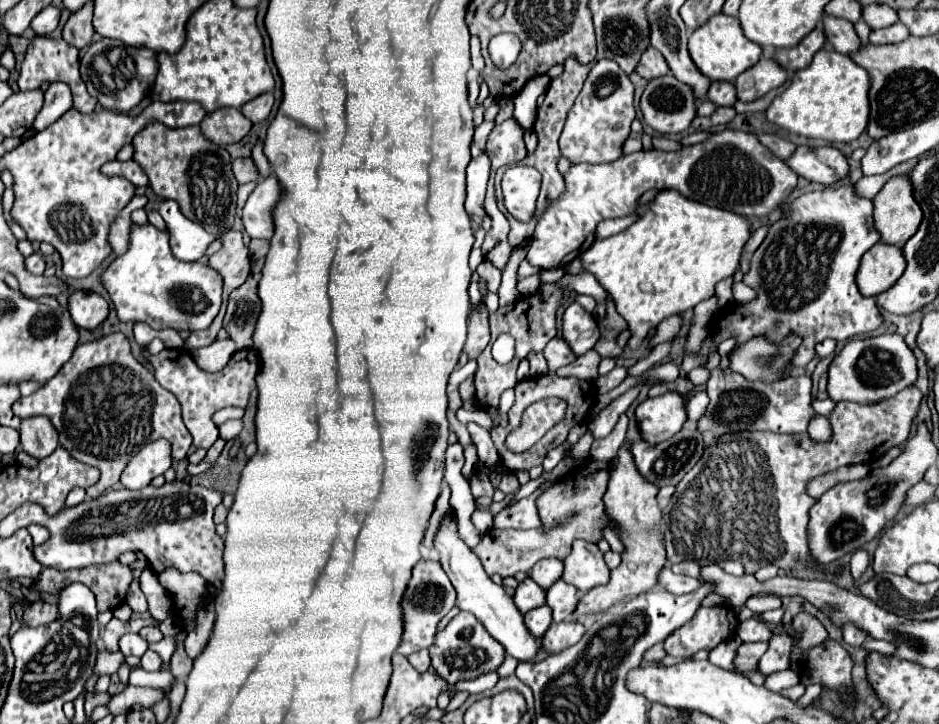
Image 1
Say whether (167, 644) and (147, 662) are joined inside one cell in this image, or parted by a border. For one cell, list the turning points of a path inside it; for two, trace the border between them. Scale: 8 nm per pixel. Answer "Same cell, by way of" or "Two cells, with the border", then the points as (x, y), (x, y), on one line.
Two cells, with the border (148, 649), (157, 652), (157, 654), (159, 654), (164, 663)

